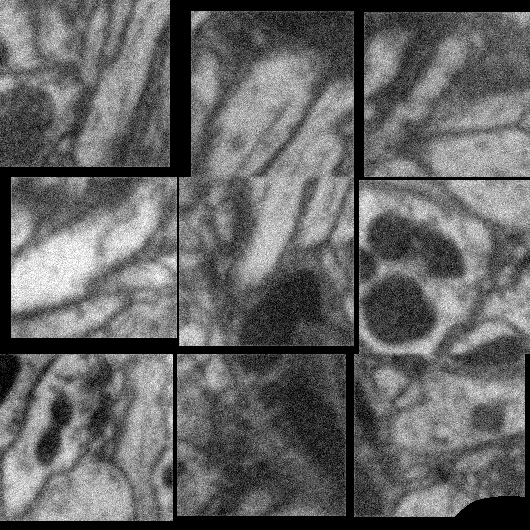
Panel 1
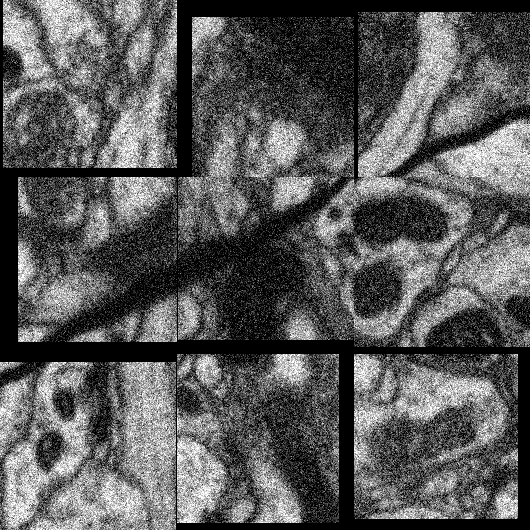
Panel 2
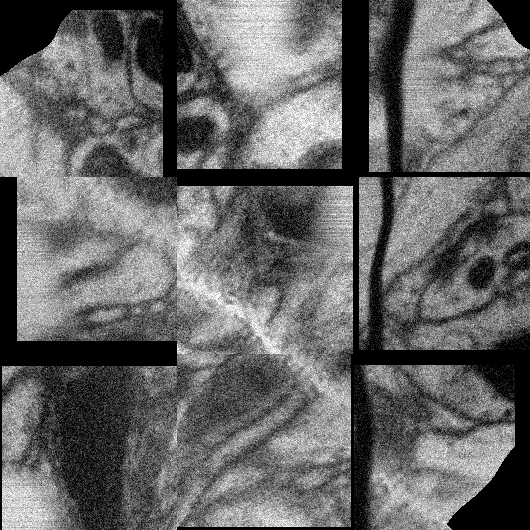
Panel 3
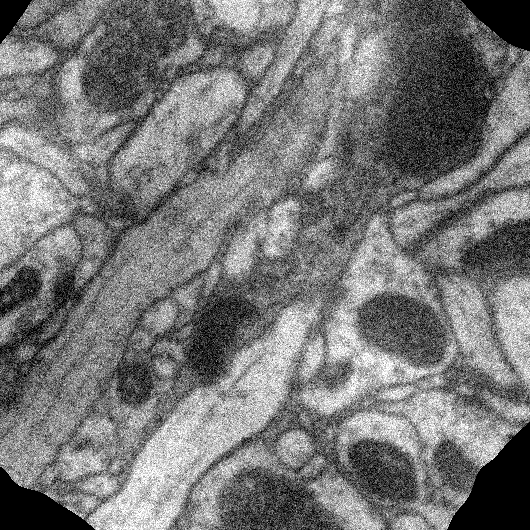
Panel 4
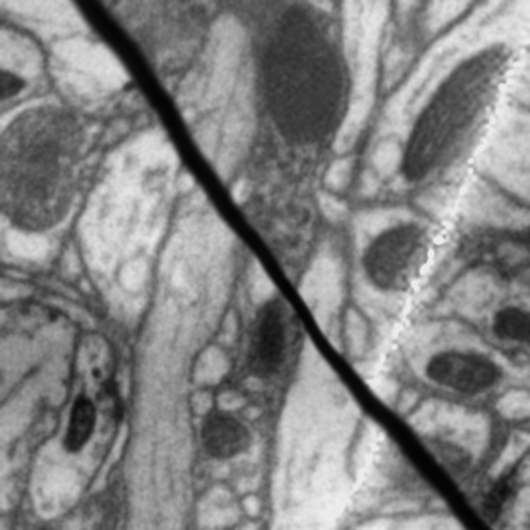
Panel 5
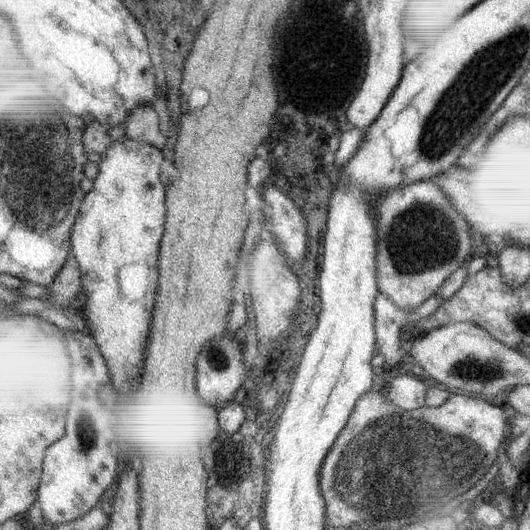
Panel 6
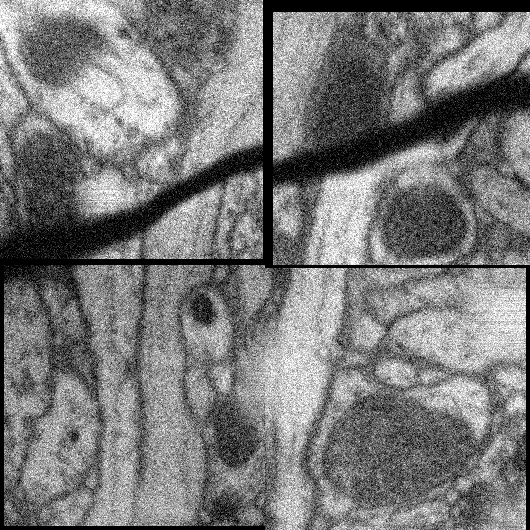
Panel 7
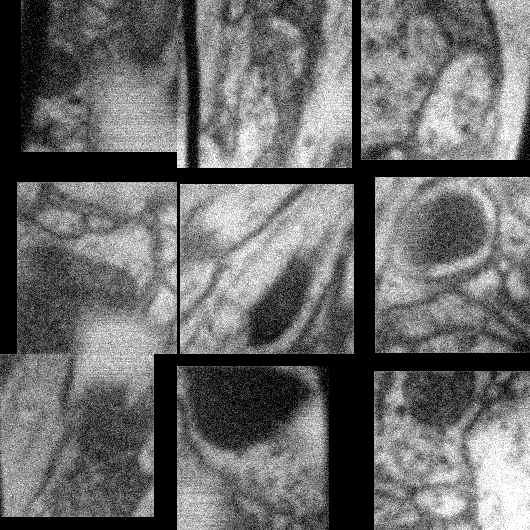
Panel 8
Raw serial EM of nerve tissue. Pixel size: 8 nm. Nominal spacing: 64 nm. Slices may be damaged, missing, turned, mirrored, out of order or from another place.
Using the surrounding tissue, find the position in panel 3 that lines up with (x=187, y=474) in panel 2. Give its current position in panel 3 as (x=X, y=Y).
(x=455, y=118)

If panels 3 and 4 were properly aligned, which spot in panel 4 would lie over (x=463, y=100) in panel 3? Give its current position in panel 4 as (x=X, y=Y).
(x=81, y=452)

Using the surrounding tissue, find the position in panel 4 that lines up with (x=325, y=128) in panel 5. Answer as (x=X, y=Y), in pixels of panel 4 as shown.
(x=423, y=173)

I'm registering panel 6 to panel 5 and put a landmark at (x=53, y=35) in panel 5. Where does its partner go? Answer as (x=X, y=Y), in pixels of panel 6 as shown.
(x=27, y=16)

